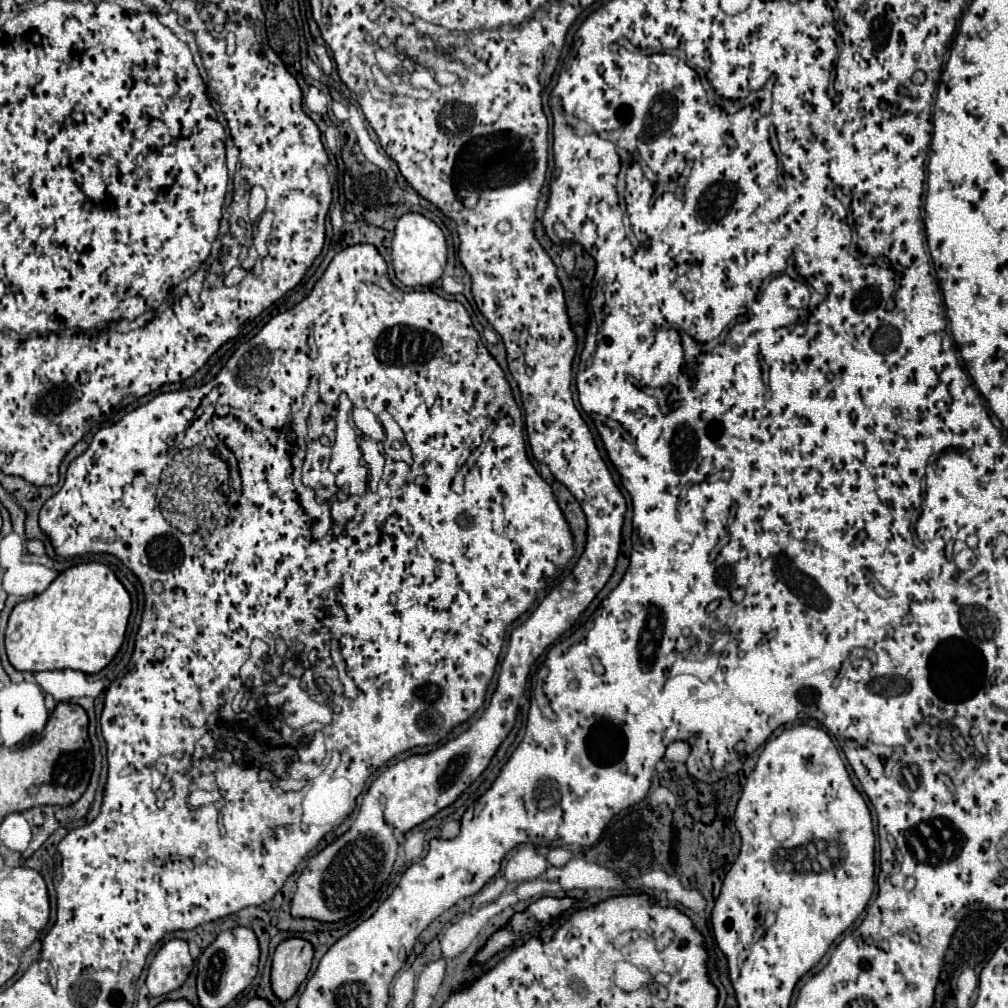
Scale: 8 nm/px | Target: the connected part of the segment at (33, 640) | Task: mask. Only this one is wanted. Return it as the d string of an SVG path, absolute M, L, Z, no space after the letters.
M98 562L72 566L42 594L14 606L6 628L8 660L20 672L70 668L96 674L120 650L130 610L130 596L108 566Z

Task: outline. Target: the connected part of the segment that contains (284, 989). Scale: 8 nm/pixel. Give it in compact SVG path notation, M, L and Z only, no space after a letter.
M302 938L284 940L272 958L272 992L280 1000L288 1000L296 994L298 986L306 980L312 964L312 944Z

